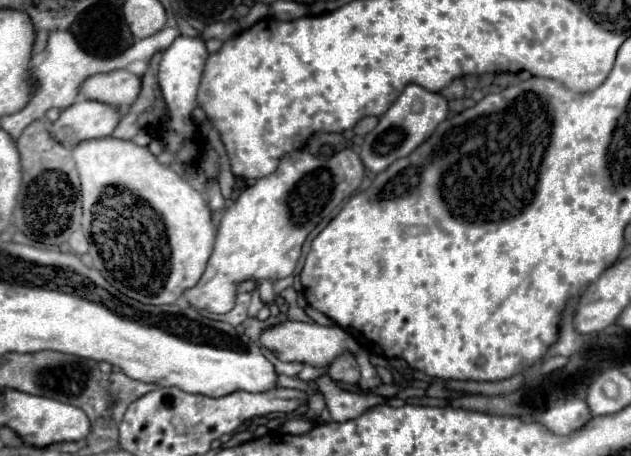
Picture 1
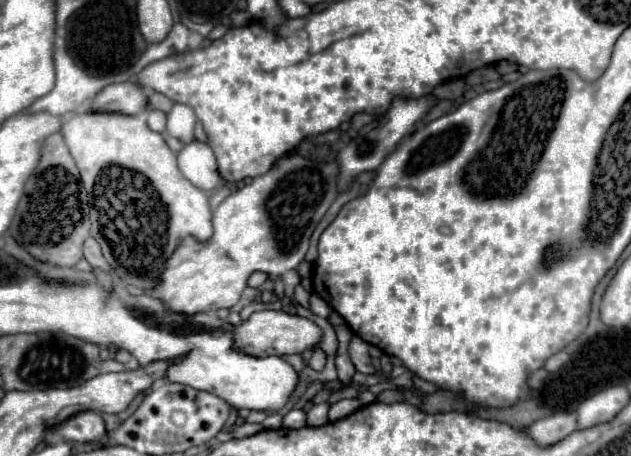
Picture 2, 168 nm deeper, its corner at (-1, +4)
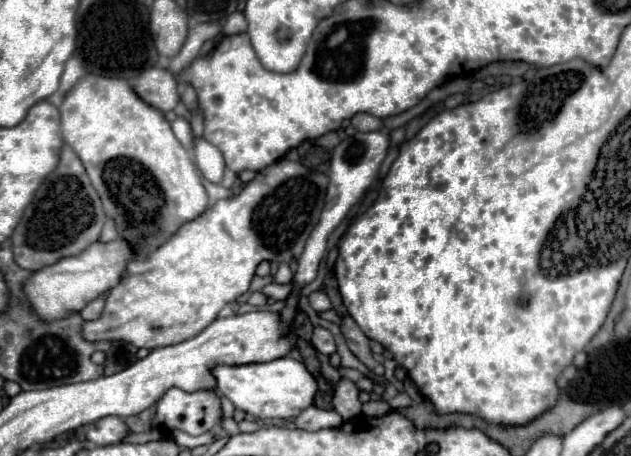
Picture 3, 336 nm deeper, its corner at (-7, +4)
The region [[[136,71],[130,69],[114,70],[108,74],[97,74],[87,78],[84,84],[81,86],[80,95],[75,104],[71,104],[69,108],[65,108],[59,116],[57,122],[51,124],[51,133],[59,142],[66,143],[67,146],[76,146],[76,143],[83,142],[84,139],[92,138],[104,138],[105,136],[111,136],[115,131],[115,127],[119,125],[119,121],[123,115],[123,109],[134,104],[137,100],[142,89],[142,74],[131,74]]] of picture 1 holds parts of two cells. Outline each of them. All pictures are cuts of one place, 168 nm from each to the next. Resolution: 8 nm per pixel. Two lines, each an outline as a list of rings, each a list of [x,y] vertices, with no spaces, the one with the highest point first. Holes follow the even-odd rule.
[[[130,69],[114,70],[87,78],[81,86],[81,98],[106,102],[120,108],[134,104],[142,89],[142,74]]]
[[[80,98],[65,108],[57,122],[51,124],[51,133],[59,142],[76,146],[84,139],[111,136],[123,115],[123,108]]]

